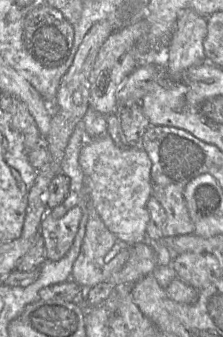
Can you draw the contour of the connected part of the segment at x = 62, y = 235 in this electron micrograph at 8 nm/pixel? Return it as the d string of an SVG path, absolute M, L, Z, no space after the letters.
M76 206L59 219L53 218L50 212L42 218L40 234L45 241L47 260L59 261L69 252L73 244L79 230L82 209Z

